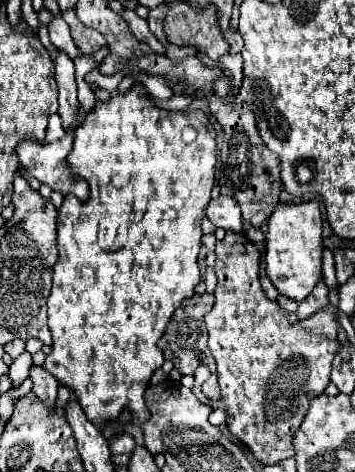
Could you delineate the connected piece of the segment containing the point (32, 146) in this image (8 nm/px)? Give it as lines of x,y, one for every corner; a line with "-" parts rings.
67,131
62,139
52,143
22,140
16,151
28,175
36,177
40,183
46,183
52,191
60,191
62,195
72,193
80,201
86,201
90,195
86,181
72,179
72,173
66,163
66,157
72,149
73,138
73,131

